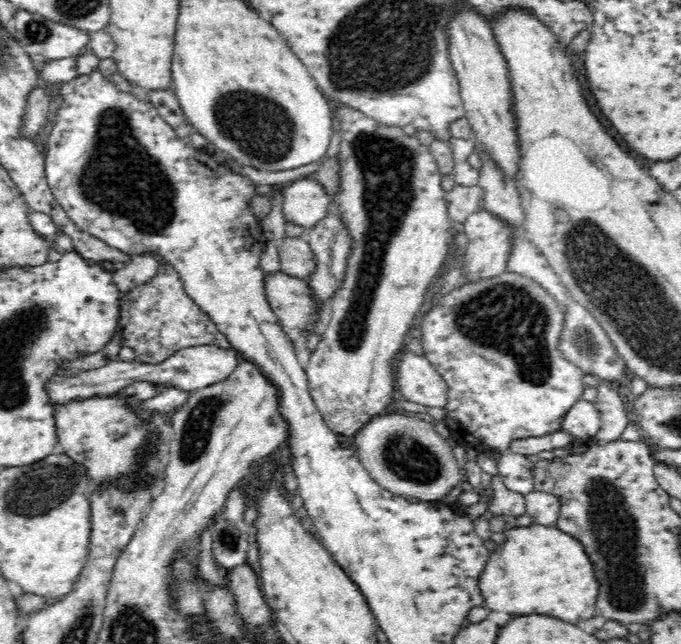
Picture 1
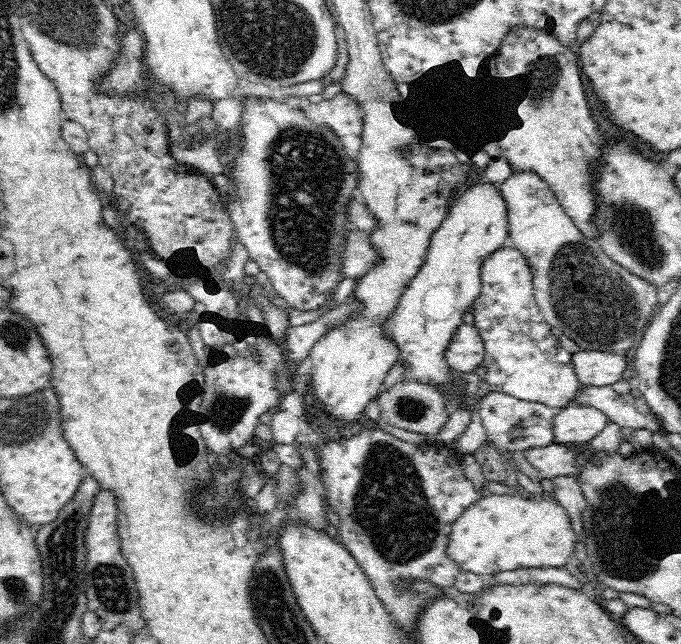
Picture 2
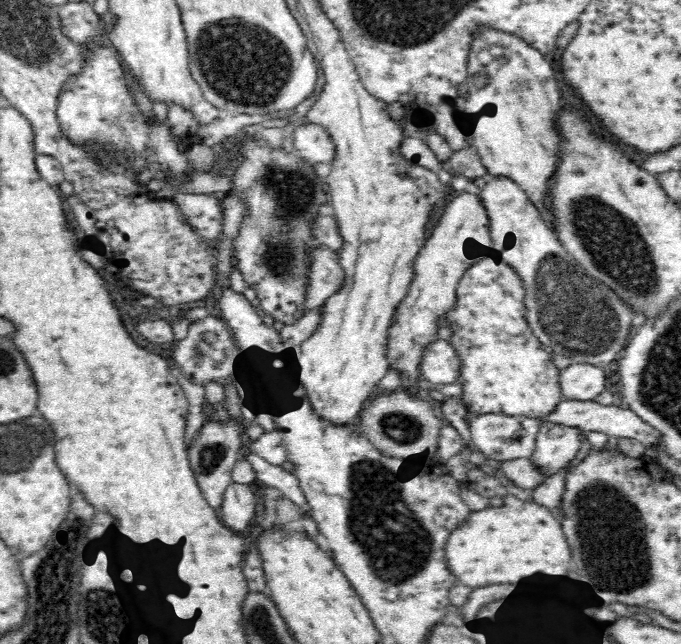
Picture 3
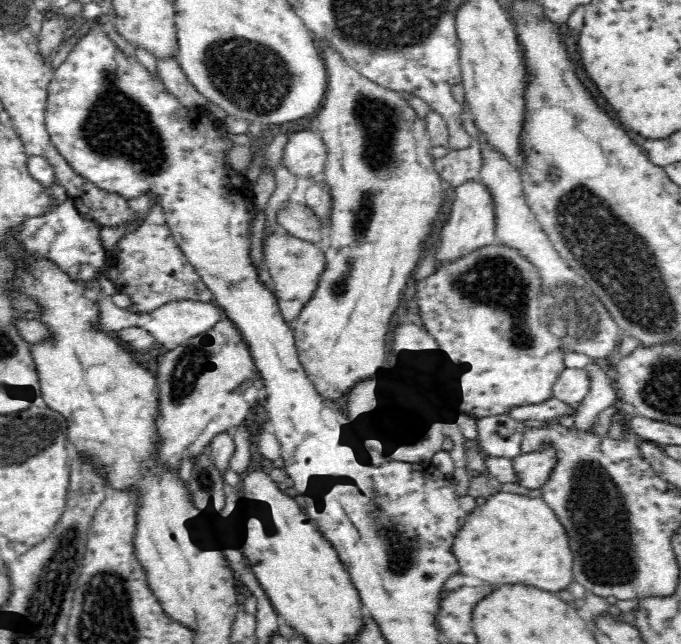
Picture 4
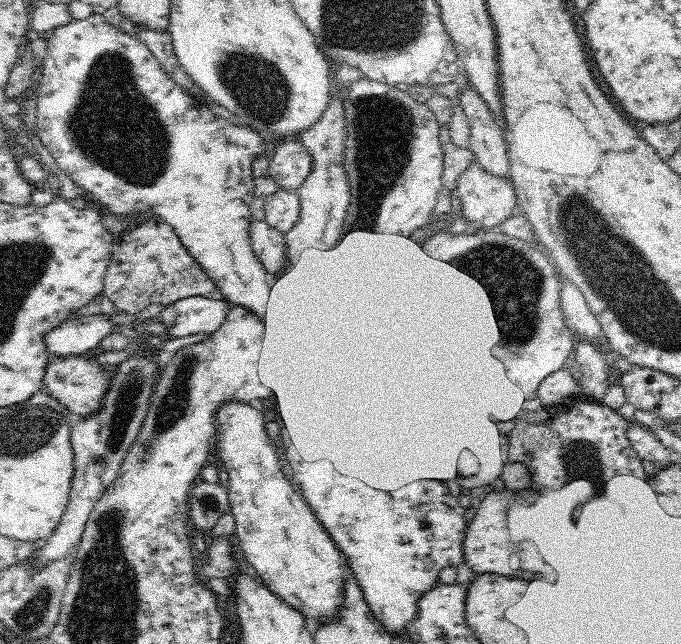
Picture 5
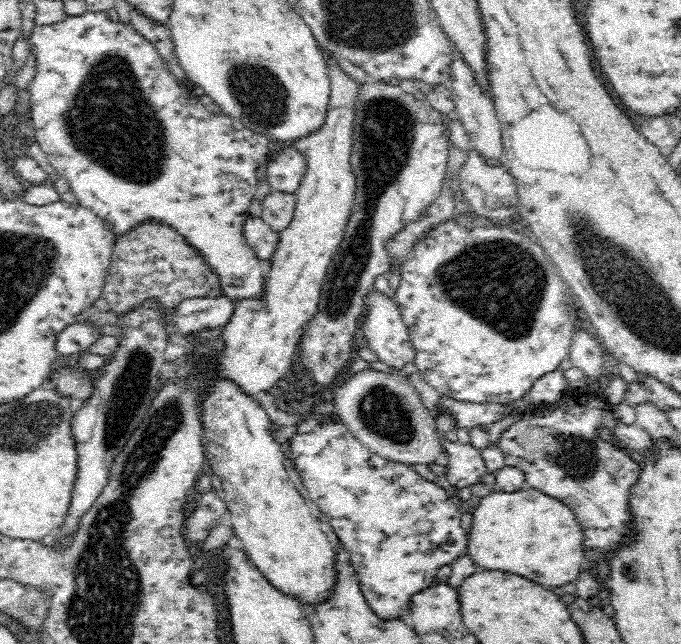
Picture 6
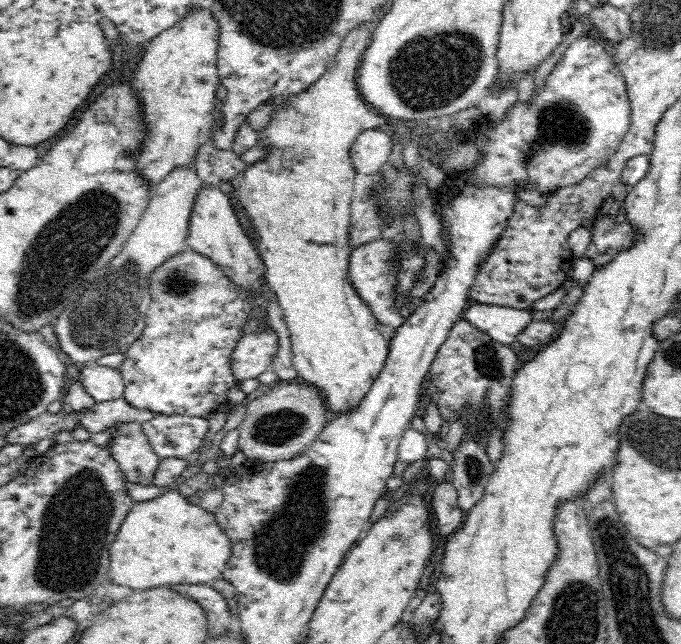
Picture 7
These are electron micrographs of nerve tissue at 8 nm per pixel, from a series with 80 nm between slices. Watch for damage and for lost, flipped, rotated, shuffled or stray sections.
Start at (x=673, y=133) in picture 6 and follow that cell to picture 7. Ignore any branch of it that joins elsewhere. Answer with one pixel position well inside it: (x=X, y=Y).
(x=0, y=153)

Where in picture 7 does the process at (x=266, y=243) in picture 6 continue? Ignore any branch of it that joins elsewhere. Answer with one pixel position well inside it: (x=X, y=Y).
(x=375, y=268)

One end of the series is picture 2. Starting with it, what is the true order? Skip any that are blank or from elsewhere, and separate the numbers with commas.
2, 3, 7, 4, 1, 5, 6

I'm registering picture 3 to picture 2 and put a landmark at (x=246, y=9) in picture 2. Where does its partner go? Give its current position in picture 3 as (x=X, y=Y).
(x=220, y=35)

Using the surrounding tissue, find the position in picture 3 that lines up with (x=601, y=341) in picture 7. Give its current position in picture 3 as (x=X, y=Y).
(x=79, y=341)

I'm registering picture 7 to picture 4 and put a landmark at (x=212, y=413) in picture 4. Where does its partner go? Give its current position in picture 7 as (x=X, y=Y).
(x=468, y=413)

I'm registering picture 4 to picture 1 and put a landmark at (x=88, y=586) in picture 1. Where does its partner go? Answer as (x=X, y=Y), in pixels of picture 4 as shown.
(x=66, y=533)

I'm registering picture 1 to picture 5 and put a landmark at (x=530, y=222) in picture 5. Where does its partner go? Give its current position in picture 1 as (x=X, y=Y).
(x=539, y=256)

